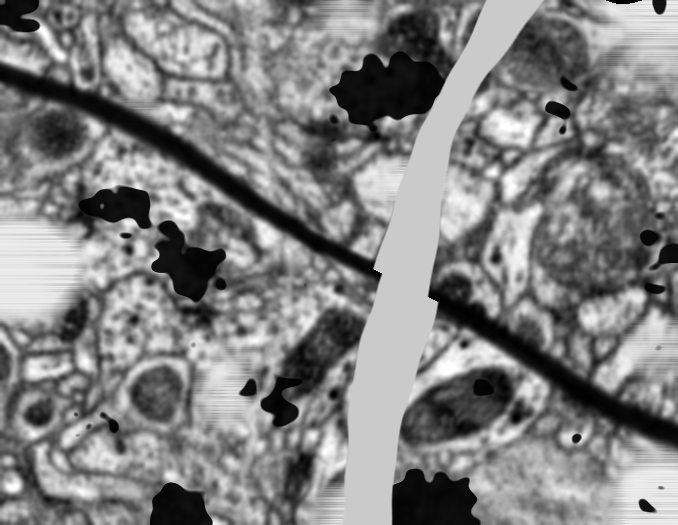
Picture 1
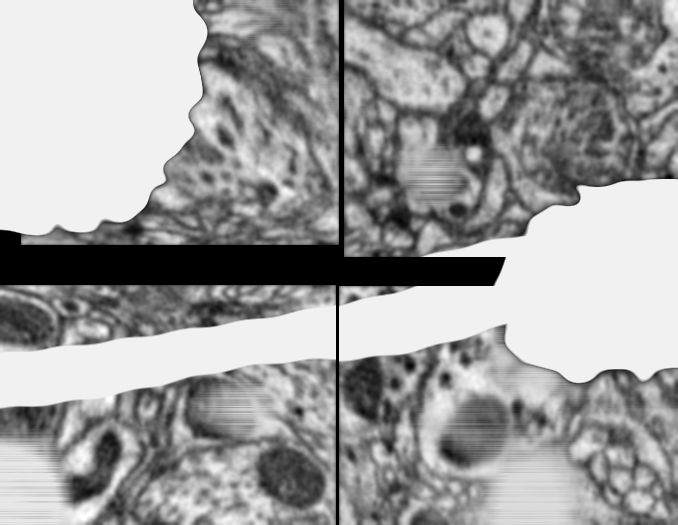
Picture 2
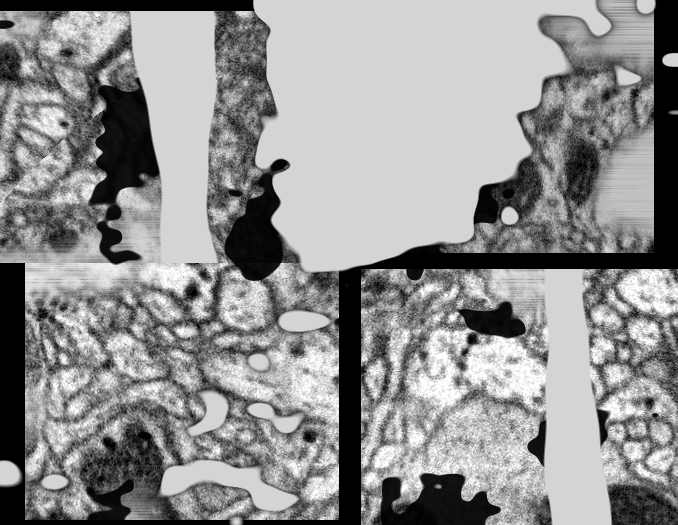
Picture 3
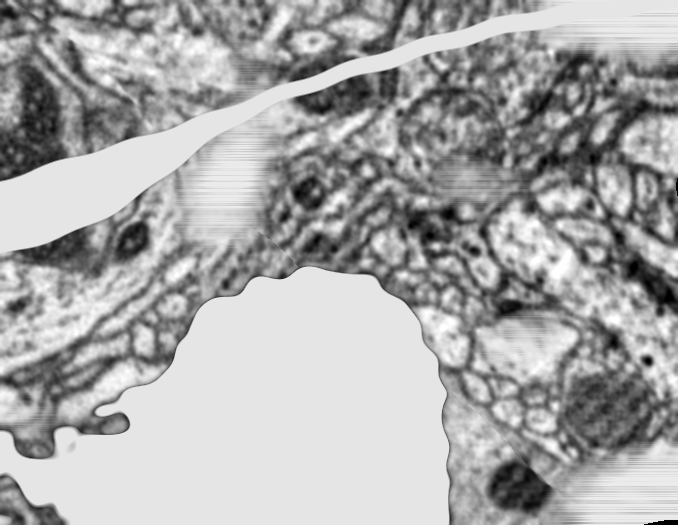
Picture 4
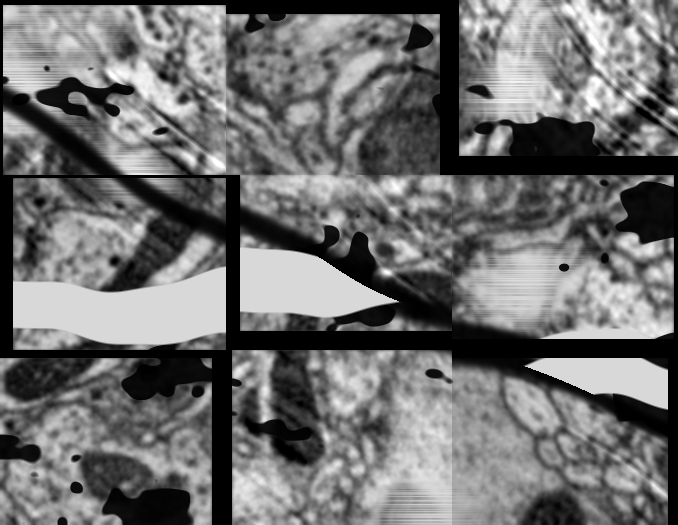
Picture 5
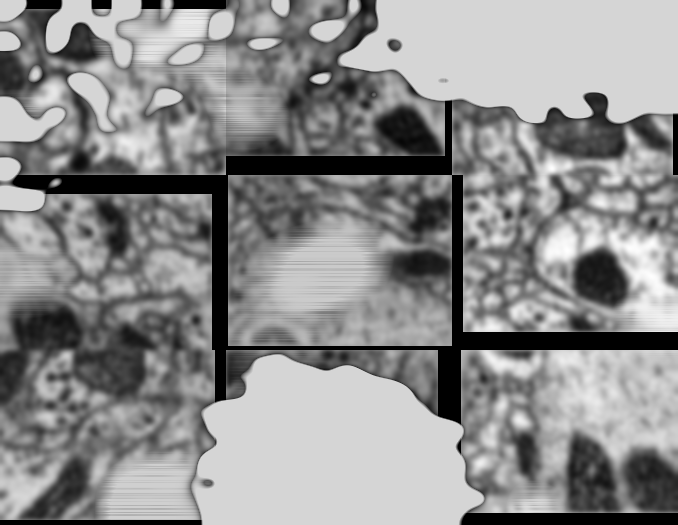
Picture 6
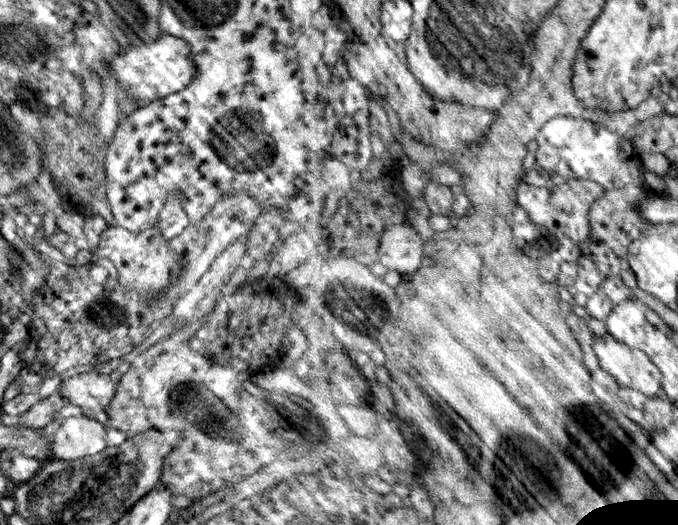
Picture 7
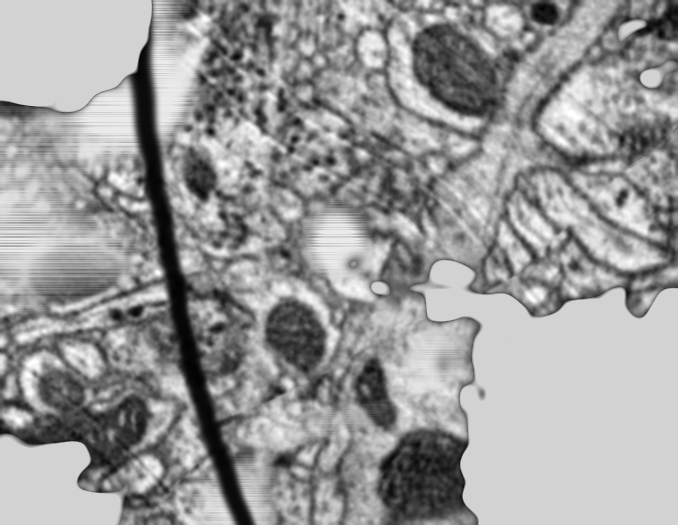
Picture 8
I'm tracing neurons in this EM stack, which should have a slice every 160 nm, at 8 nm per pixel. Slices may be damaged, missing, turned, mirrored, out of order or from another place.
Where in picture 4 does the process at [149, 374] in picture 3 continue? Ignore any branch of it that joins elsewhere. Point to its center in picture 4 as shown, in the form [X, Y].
[8, 49]

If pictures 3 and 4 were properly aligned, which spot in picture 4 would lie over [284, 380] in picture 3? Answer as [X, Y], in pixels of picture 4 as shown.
[162, 60]

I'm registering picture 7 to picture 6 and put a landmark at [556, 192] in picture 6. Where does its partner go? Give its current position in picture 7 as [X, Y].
[652, 196]

